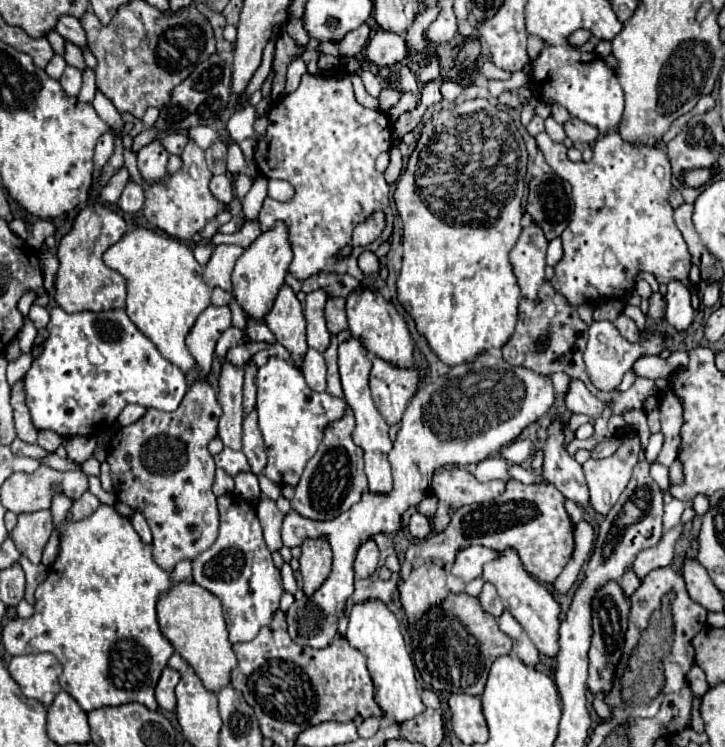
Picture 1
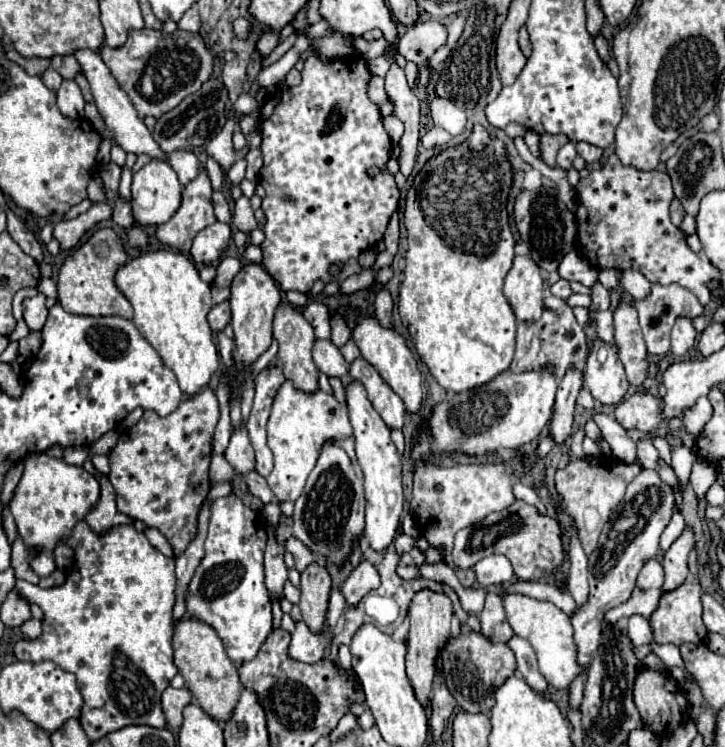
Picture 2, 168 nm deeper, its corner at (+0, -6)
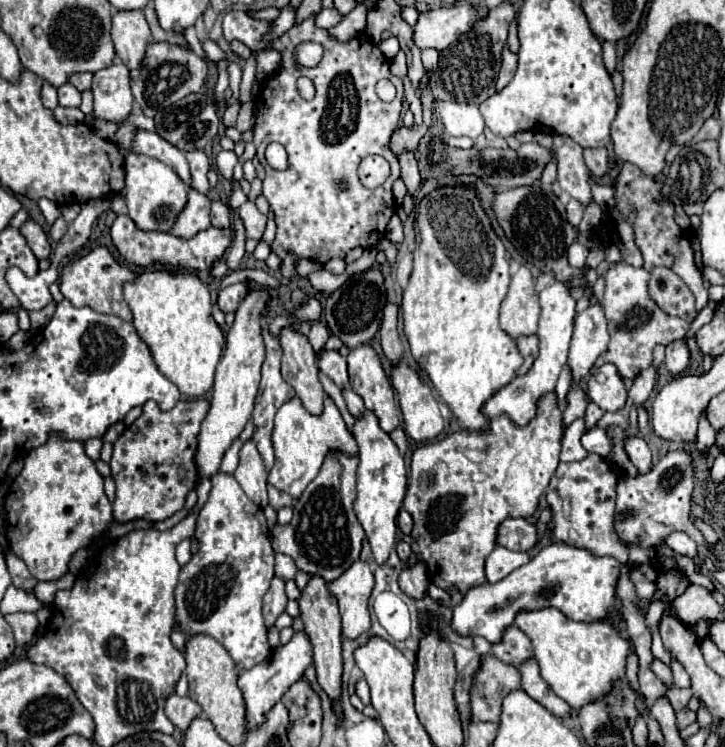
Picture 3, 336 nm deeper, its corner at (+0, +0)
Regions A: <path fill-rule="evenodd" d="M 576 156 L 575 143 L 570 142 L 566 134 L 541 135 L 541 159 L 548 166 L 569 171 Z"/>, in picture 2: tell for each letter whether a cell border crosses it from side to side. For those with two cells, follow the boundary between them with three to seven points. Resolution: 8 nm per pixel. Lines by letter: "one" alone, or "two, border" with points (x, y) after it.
A: two, border (569, 141), (556, 152), (555, 163), (557, 166)

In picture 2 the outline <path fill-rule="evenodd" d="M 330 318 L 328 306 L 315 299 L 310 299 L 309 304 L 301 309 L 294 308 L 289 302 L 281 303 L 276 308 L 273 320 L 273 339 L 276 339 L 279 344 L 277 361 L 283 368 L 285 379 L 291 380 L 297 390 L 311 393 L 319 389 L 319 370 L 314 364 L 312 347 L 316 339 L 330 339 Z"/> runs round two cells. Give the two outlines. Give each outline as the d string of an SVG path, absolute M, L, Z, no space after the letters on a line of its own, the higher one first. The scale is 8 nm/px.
M310 299L309 304L301 308L301 311L304 318L312 325L314 335L317 336L317 339L330 339L331 327L329 320L331 313L329 313L326 304L321 304L315 299Z
M289 302L278 305L273 320L273 339L279 344L277 361L283 368L285 379L291 380L297 390L311 393L319 389L319 370L314 364L312 352L317 336L314 335L310 322L302 315L301 309L294 308Z

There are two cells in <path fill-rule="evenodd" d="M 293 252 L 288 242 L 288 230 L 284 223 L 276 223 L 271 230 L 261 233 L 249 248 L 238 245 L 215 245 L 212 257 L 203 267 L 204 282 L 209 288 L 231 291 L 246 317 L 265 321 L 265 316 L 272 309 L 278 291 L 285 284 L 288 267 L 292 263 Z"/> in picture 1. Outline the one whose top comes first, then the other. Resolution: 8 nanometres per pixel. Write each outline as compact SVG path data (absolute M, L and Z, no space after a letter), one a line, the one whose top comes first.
M282 222L276 223L271 230L261 233L249 248L244 249L234 265L231 294L246 317L265 321L265 316L272 309L278 291L285 284L285 276L292 259L293 252L288 242L288 230Z
M215 245L212 257L210 257L206 267L203 267L203 277L206 285L211 289L218 288L231 291L234 265L236 265L236 261L243 252L244 249L238 245Z

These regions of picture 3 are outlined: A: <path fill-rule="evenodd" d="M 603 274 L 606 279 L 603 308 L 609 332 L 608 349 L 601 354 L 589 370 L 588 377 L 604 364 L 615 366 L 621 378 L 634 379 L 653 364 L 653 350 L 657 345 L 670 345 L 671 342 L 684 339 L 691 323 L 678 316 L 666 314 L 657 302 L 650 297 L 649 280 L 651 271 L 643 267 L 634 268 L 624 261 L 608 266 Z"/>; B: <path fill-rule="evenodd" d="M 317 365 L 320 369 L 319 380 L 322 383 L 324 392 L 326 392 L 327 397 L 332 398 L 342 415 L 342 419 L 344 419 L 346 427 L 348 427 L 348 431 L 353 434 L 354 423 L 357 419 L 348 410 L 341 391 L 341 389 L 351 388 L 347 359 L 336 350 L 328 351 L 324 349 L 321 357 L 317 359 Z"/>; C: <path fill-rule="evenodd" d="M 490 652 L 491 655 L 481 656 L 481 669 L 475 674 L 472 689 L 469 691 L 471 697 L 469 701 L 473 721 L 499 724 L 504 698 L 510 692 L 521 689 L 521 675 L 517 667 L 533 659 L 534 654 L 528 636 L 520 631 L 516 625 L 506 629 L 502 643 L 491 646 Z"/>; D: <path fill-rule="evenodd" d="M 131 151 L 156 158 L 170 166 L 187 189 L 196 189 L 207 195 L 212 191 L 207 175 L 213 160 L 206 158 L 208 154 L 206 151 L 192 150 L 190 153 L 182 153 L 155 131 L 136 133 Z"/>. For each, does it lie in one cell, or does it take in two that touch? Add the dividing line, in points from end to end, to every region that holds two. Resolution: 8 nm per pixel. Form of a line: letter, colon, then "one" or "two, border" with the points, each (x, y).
A: one
B: two, border (320, 373), (327, 375), (341, 388)
C: two, border (491, 655), (493, 654), (516, 668)
D: two, border (185, 153), (189, 171), (193, 188)

